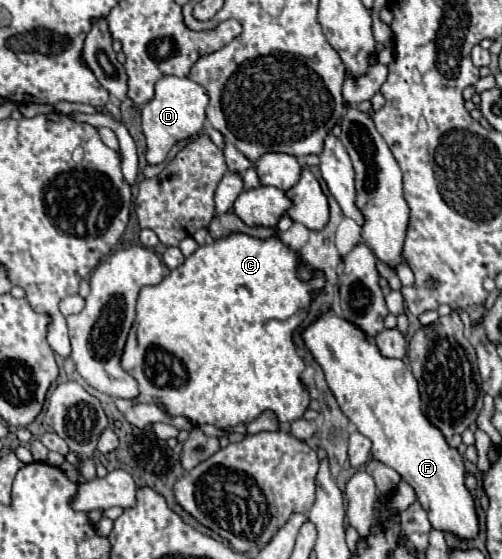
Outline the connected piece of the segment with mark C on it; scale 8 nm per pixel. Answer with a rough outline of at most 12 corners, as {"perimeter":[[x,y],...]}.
{"perimeter":[[278,237],[198,247],[138,295],[134,403],[192,425],[310,403],[314,289]]}

